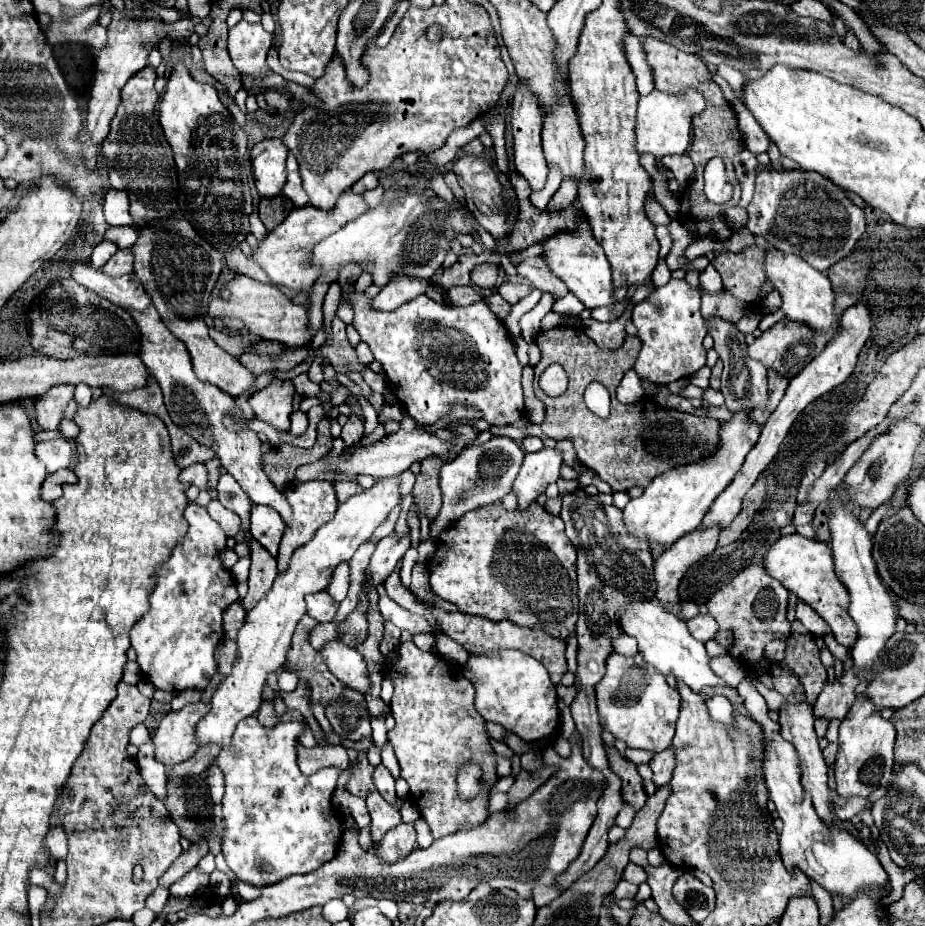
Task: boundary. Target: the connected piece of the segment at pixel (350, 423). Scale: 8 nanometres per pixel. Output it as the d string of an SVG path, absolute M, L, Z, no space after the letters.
M351 414L349 420L345 422L345 426L341 428L341 438L347 446L351 446L351 444L357 444L361 440L361 436L363 436L363 420L359 416Z

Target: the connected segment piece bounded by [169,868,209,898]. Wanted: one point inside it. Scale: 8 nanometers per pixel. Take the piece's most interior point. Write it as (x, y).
(190, 883)

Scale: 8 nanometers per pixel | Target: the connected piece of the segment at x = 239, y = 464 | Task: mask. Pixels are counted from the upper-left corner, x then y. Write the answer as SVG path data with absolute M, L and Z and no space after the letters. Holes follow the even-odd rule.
M153 306L149 308L149 312L129 312L129 314L133 314L137 324L141 324L141 328L145 328L145 344L141 344L141 360L147 366L147 370L157 378L173 424L177 424L181 430L185 430L193 440L197 440L205 448L211 448L217 454L217 458L221 458L219 460L221 466L239 482L239 486L243 488L243 492L249 496L249 500L253 504L263 504L263 506L275 508L281 514L281 518L285 520L285 524L289 526L293 520L291 504L287 502L285 494L279 492L271 484L271 480L267 478L267 474L263 470L263 464L261 464L263 452L261 452L261 440L259 440L257 432L253 432L245 426L247 424L245 418L237 418L233 414L235 398L231 398L229 394L225 394L223 390L219 390L217 386L213 386L209 382L201 382L195 376L189 350L185 348L185 344L181 340L177 340L167 330L167 326L163 324L163 320L159 318L159 314ZM223 418L231 418L235 424L239 424L239 430L225 428Z

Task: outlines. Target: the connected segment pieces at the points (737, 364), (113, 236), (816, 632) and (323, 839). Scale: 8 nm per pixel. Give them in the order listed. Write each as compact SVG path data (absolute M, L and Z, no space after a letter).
M711 320L709 334L715 340L715 350L723 360L723 376L721 376L721 394L725 396L725 406L735 412L741 408L767 408L769 406L769 386L767 386L767 368L749 360L747 356L747 342L745 336L735 330L735 324L727 324L721 320Z
M130 225L112 227L109 232L109 240L117 244L119 249L129 248L131 244L135 244L137 238L136 228Z
M797 602L797 620L801 620L801 624L813 634L813 636L825 636L827 632L827 624L825 620L821 620L817 616L817 612L813 612L813 608L809 608L805 602Z
M255 716L241 720L233 736L233 756L221 756L219 768L225 776L225 796L223 796L223 856L229 868L239 880L251 886L273 884L285 876L305 874L317 870L321 864L333 860L341 842L341 820L331 814L331 808L323 808L333 796L341 768L321 768L319 772L305 776L297 766L297 744L307 722L279 722L273 728L263 728Z

